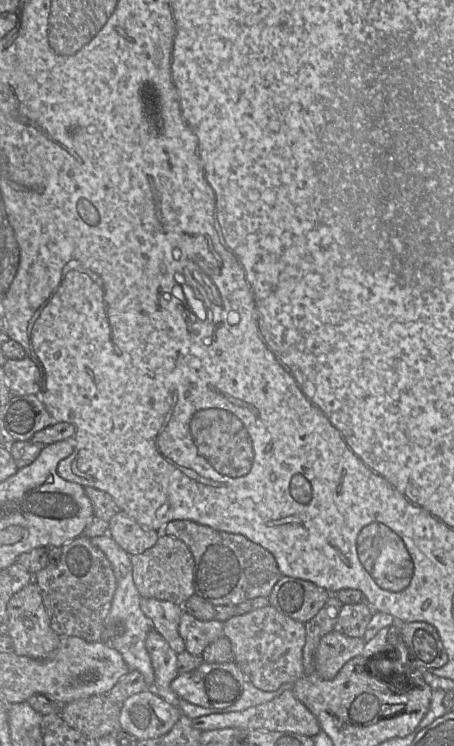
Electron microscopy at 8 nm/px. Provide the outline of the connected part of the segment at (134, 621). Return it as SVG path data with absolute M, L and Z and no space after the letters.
M108 534L93 537L91 538L91 542L94 546L99 548L110 561L117 579L117 588L109 612L109 621L121 621L125 626L125 632L109 640L108 644L119 651L129 669L139 671L147 687L153 689L154 670L149 653L145 647L145 639L147 634L154 629L154 624L141 610L140 600L142 596L139 594L133 580L130 555Z

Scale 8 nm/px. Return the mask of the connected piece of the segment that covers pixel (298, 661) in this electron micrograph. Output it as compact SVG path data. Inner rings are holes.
M272 605L232 616L223 622L223 632L231 643L234 661L246 680L258 689L274 691L284 683L295 683L304 675L305 623L279 612Z

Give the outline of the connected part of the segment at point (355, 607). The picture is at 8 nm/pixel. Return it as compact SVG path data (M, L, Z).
M367 602L343 604L334 631L349 637L362 637L374 614Z

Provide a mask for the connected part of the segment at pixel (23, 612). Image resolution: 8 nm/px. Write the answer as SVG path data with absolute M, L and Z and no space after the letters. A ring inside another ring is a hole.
M31 581L10 598L7 604L7 615L4 631L13 641L15 654L43 660L55 653L61 637L50 626L40 590L34 581Z

